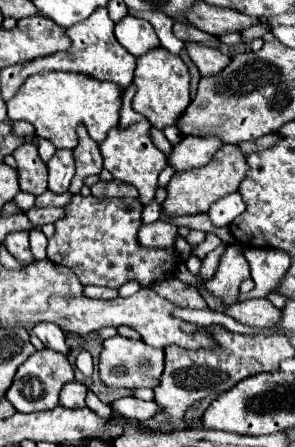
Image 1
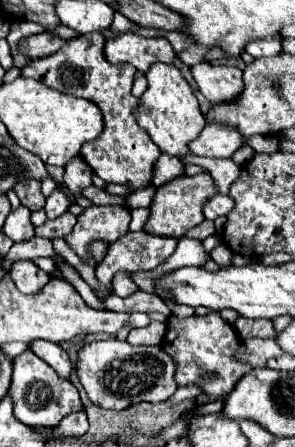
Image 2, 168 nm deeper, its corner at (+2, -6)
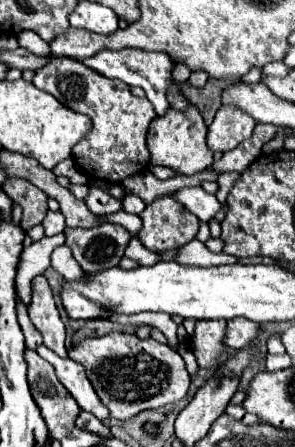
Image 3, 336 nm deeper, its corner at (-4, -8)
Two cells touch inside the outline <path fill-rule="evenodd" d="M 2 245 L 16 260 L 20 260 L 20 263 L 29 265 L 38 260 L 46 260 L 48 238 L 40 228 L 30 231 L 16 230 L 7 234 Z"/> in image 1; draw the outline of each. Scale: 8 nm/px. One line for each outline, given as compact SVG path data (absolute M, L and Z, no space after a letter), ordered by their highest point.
M34 228L33 230L30 230L29 239L30 249L35 260L46 260L48 238L45 237L45 234L40 230L40 228Z
M27 230L9 232L2 242L5 249L7 249L16 260L20 260L20 263L23 263L23 265L29 265L36 261L30 249L29 234L30 231Z

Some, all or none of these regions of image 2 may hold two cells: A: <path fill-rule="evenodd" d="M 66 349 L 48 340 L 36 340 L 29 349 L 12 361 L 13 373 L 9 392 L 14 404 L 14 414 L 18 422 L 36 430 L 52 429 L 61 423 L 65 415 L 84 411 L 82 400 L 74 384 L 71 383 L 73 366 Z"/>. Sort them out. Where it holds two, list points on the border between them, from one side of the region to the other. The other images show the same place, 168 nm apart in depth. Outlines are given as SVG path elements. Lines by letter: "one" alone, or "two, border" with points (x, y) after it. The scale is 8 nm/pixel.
A: two, border (29, 349), (45, 361), (61, 377), (70, 381)

